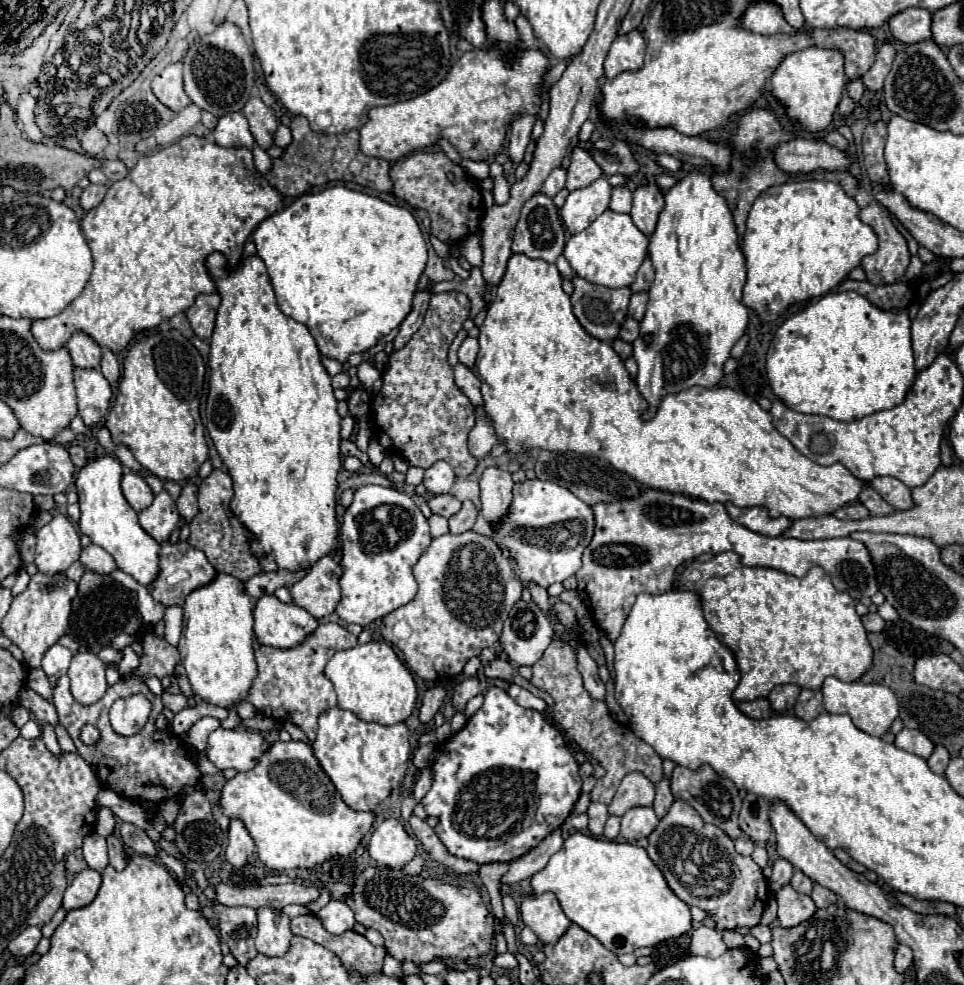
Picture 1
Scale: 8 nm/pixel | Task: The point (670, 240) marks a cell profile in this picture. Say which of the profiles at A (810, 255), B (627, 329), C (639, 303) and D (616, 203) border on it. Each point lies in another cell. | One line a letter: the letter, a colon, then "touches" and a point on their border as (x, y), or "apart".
A: touches (745, 278)
B: touches (638, 332)
C: touches (646, 305)
D: apart

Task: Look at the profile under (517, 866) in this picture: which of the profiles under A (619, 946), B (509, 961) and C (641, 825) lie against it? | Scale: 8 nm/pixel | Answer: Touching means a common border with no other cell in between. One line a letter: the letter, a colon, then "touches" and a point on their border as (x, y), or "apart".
A: touches (549, 858)
B: apart
C: apart

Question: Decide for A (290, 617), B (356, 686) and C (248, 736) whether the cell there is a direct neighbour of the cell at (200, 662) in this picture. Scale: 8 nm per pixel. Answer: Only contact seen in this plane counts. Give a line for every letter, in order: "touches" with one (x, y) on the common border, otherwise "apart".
A: touches (253, 619)
B: apart
C: apart

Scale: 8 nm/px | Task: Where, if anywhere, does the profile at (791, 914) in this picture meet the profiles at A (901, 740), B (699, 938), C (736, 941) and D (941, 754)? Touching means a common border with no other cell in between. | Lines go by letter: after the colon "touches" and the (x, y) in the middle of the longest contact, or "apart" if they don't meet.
A: apart
B: apart
C: apart
D: apart

